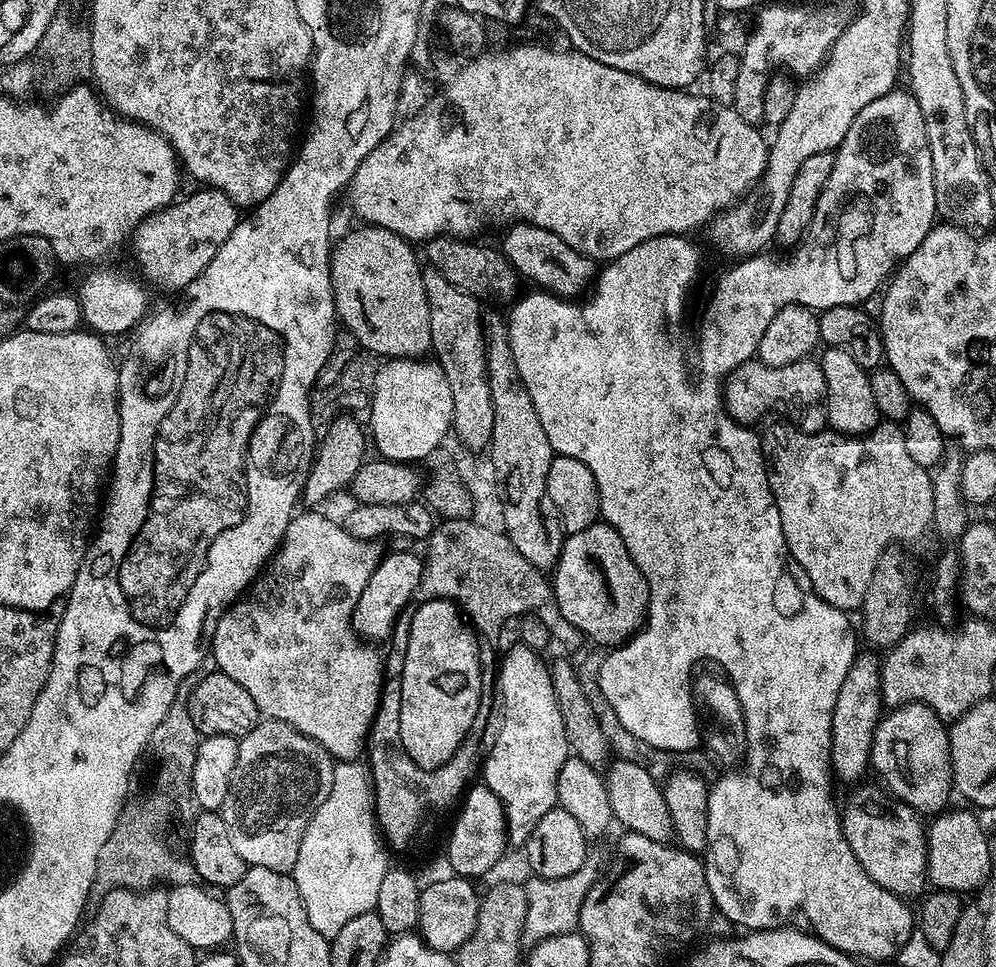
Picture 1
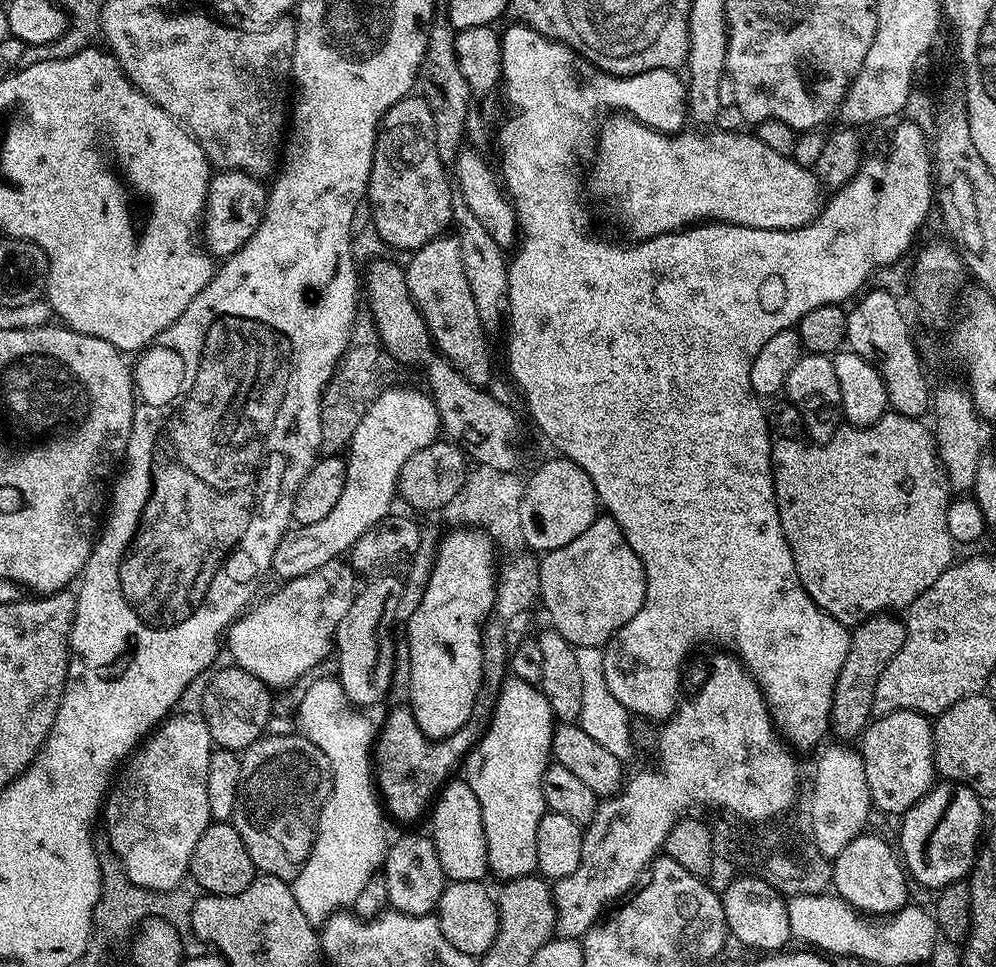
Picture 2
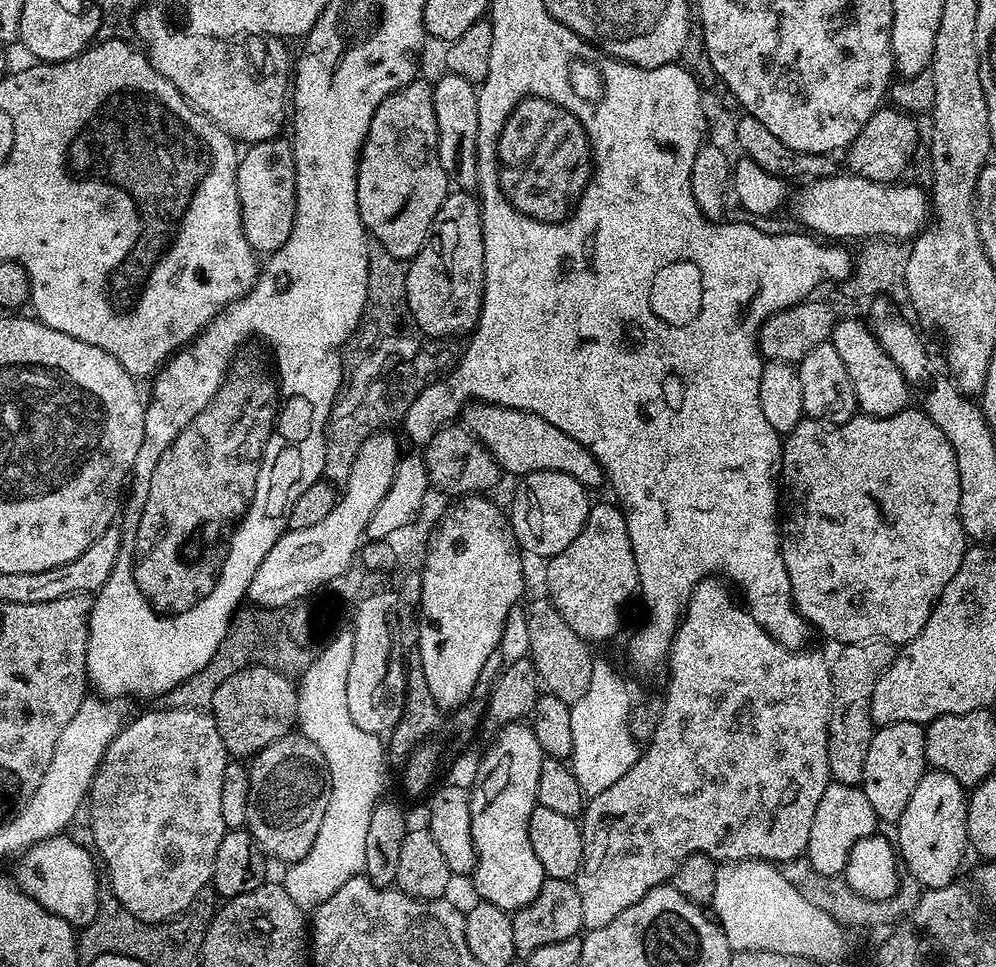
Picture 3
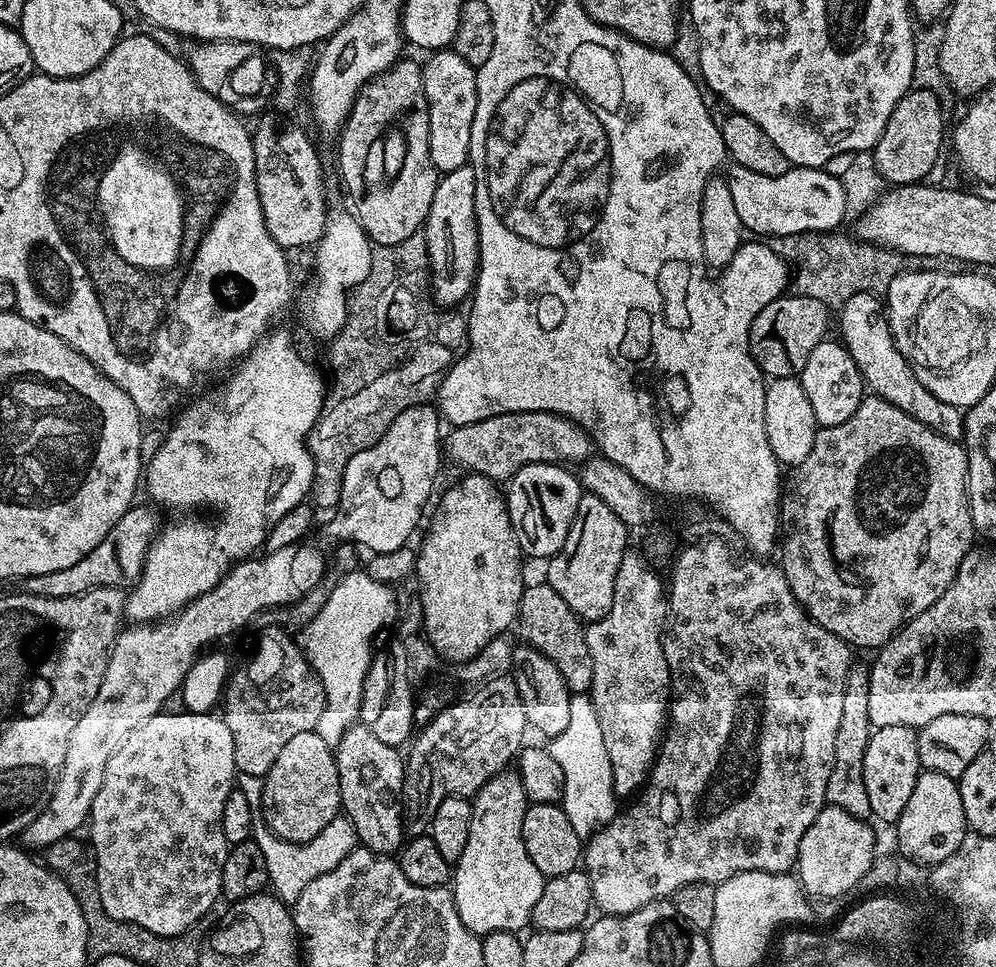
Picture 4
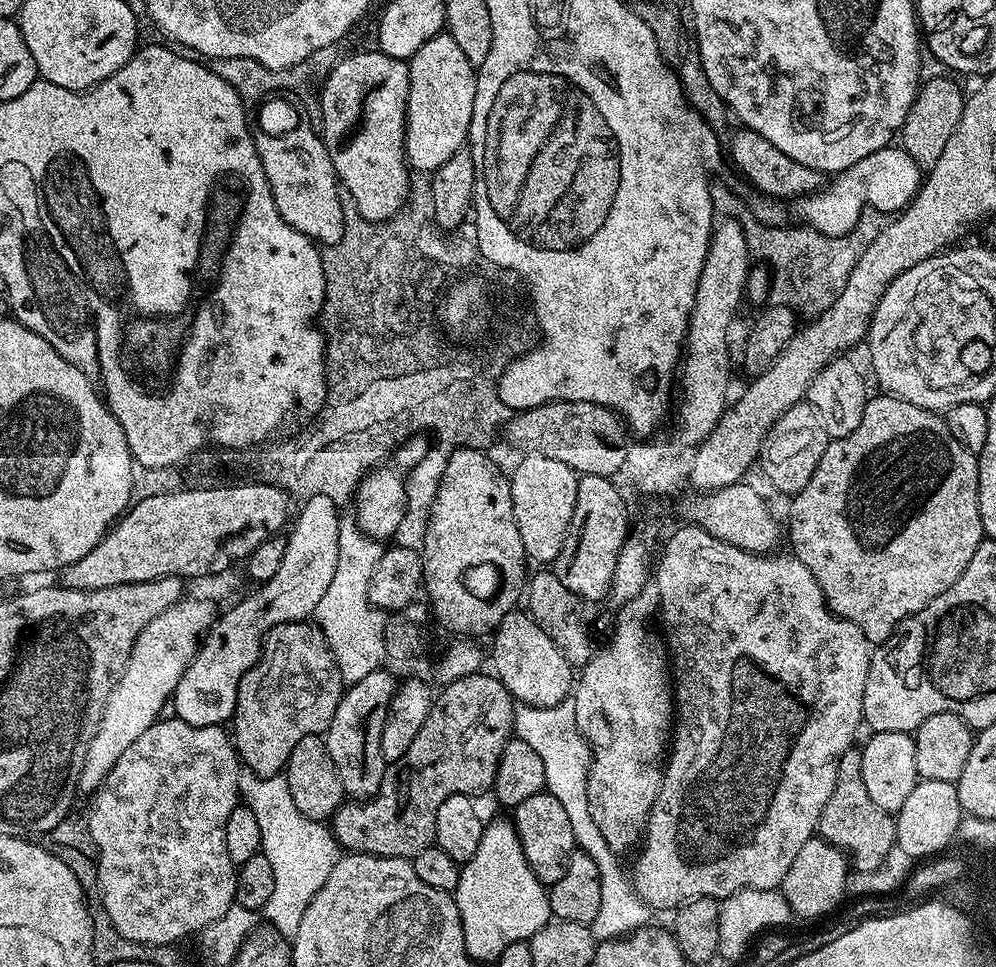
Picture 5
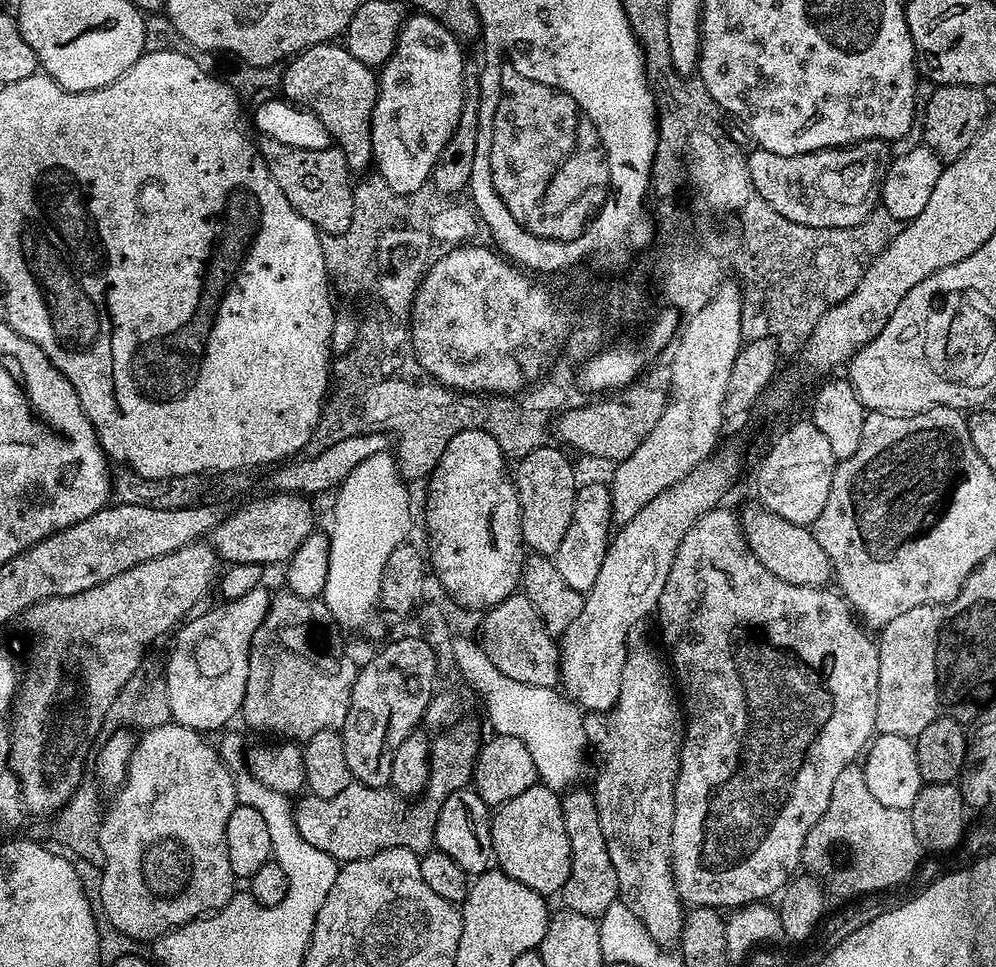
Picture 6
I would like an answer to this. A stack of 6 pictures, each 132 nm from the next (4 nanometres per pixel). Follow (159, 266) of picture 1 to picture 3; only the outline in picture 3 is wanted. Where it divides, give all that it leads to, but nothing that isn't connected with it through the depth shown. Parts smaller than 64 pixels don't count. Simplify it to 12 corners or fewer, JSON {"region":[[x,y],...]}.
{"region":[[258,142],[239,157],[246,242],[271,254],[296,217],[292,145]]}

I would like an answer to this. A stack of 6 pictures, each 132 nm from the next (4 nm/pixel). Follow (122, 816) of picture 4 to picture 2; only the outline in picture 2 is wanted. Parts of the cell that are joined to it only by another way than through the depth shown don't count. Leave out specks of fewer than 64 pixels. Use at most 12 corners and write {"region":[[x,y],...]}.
{"region":[[163,721],[104,801],[111,851],[134,886],[185,883],[213,823],[212,735]]}

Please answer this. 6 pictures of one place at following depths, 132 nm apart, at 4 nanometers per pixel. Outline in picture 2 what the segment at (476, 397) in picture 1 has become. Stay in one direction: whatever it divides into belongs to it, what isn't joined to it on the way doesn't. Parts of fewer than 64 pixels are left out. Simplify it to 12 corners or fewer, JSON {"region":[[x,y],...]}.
{"region":[[455,235],[415,249],[410,294],[472,384],[492,352]]}

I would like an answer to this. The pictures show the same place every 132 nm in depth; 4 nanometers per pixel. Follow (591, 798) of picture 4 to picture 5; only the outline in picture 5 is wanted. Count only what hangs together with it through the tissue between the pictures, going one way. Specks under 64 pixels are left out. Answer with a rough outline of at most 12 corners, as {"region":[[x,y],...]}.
{"region":[[575,702],[520,704],[514,736],[542,758],[577,849],[598,868],[597,942],[649,923],[629,873],[590,816],[592,752]]}

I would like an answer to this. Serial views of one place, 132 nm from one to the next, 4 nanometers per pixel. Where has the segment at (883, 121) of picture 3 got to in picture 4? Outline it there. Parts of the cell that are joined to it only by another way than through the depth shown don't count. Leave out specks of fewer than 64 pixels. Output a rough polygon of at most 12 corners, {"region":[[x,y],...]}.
{"region":[[913,87],[870,156],[892,186],[929,179],[946,144],[939,95]]}

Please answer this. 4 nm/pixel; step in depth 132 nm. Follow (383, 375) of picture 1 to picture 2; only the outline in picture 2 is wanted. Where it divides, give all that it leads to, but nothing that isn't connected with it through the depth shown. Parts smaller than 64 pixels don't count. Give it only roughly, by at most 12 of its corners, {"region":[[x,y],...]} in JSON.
{"region":[[427,391],[373,395],[347,446],[345,485],[322,522],[285,532],[287,582],[393,511],[406,458],[433,444]]}

